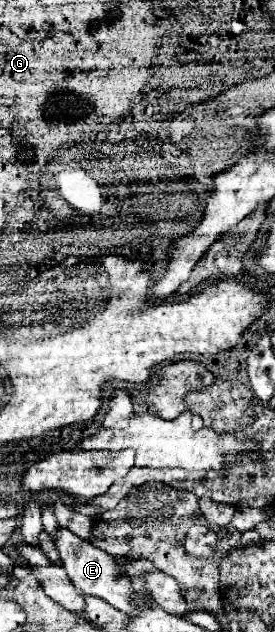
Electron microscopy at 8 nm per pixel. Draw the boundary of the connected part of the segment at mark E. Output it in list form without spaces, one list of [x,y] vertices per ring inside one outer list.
[[[62,526],[56,528],[54,544],[56,544],[56,550],[60,554],[60,562],[62,562],[68,578],[74,582],[76,588],[80,588],[84,594],[92,594],[92,596],[98,596],[98,598],[106,600],[108,604],[112,604],[116,610],[120,610],[124,614],[138,614],[134,602],[144,598],[144,594],[136,594],[132,590],[126,576],[122,576],[124,570],[118,568],[118,564],[114,562],[114,558],[110,554],[96,548],[88,540],[78,538],[74,532],[70,532],[68,528],[62,528]]]

